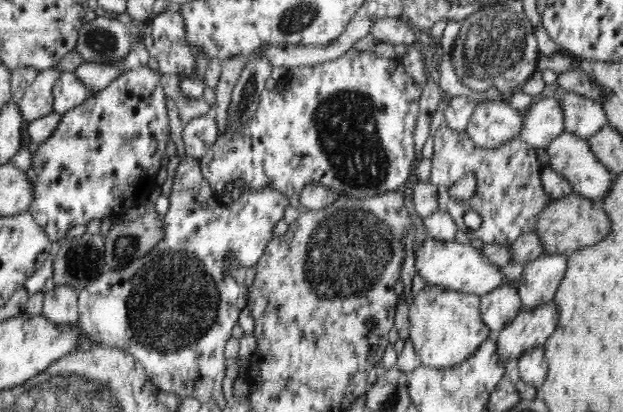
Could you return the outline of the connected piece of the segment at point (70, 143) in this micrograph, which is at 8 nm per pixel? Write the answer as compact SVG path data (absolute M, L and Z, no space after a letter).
M140 65L123 72L107 88L61 115L57 130L49 140L39 144L29 170L25 170L33 186L33 202L29 204L28 212L33 215L35 223L45 229L51 242L61 242L73 226L86 225L90 220L114 214L124 215L133 206L147 200L147 192L130 190L137 190L137 186L149 188L151 180L157 178L163 152L171 142L167 114L167 98L159 71Z

